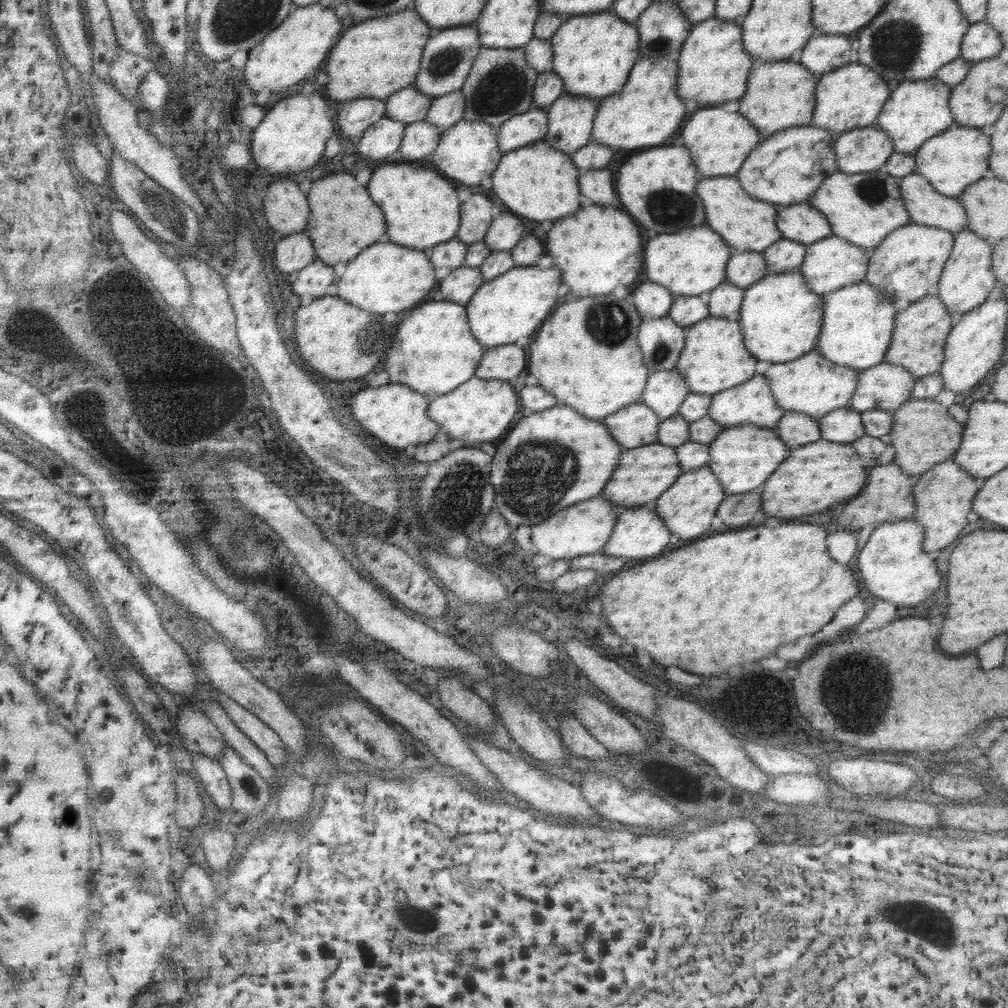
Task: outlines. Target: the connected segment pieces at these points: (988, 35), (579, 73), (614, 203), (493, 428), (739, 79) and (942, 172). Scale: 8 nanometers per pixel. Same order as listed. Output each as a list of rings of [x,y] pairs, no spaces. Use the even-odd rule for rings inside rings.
[[[986,21],[969,25],[962,39],[960,58],[977,63],[996,57],[1005,46],[996,29]]]
[[[610,11],[570,17],[551,36],[552,73],[564,81],[565,94],[591,98],[599,105],[603,98],[624,86],[632,67],[642,56],[636,26],[620,19]]]
[[[589,170],[580,174],[578,179],[580,192],[588,196],[594,204],[621,208],[615,191],[610,170]]]
[[[472,377],[460,384],[448,395],[440,395],[429,401],[427,415],[439,426],[446,430],[451,440],[494,443],[500,436],[510,431],[510,422],[519,411],[519,394],[510,386],[508,381],[484,380]]]
[[[714,16],[693,26],[677,58],[677,93],[684,102],[694,100],[700,107],[707,108],[742,98],[749,72],[756,63],[744,50],[742,35],[740,23],[718,20]]]
[[[950,126],[945,132],[929,138],[913,154],[915,172],[928,179],[940,194],[958,198],[972,183],[983,179],[990,172],[989,160],[992,147],[990,137],[984,135],[981,129]]]

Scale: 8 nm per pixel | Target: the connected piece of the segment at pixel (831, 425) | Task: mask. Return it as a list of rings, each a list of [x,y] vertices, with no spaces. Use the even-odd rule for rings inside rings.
[[[848,407],[832,410],[817,421],[823,439],[830,442],[851,444],[866,435],[861,413]]]

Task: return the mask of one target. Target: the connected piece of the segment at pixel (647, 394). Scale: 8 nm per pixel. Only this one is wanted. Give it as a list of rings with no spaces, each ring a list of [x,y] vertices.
[[[675,369],[660,370],[649,374],[640,402],[649,406],[663,421],[676,415],[690,394],[684,378]]]

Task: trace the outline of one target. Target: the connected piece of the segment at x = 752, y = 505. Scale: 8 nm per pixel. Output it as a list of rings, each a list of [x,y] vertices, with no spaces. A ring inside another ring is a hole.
[[[750,492],[750,494],[728,496],[720,503],[716,518],[724,524],[724,528],[732,528],[732,530],[760,526],[766,520],[766,516],[762,516],[760,510],[760,494]]]

